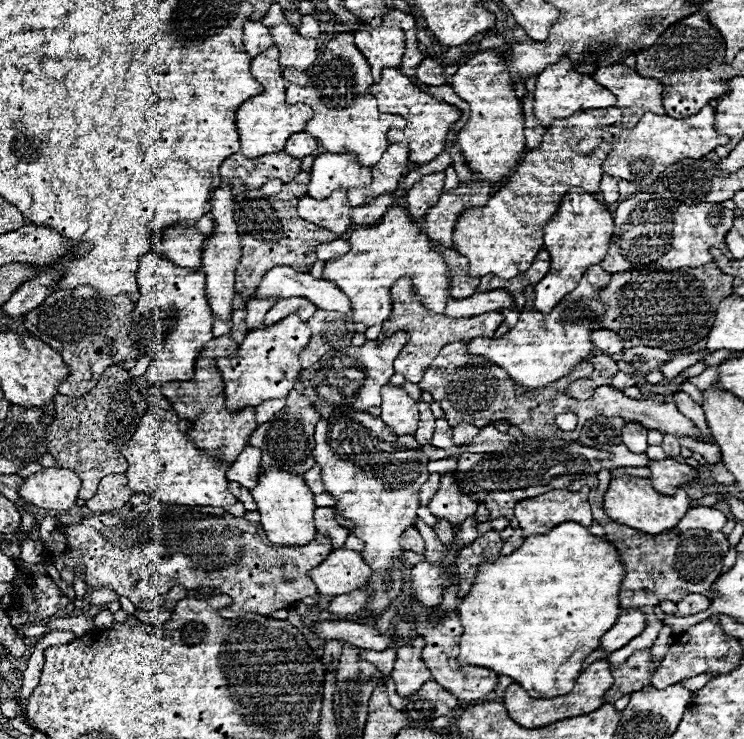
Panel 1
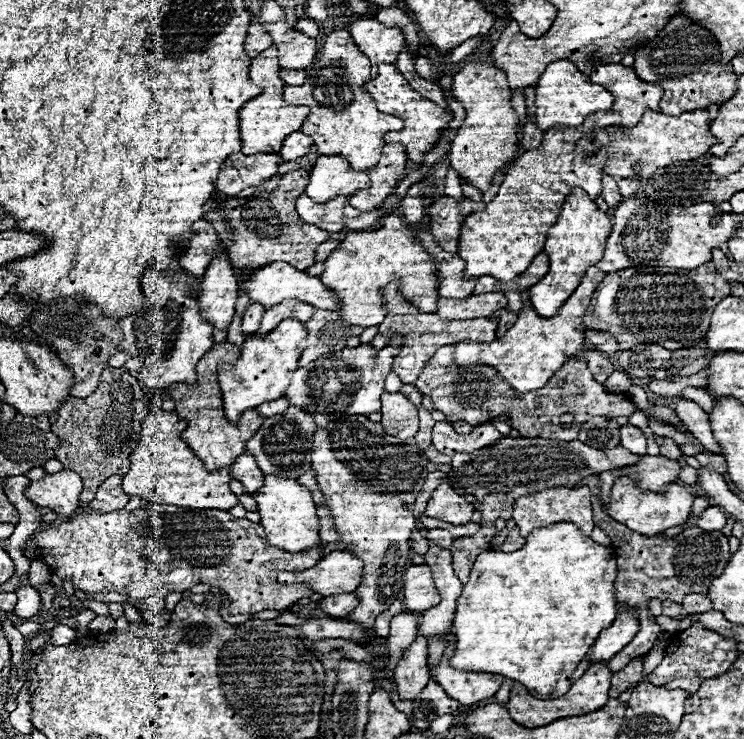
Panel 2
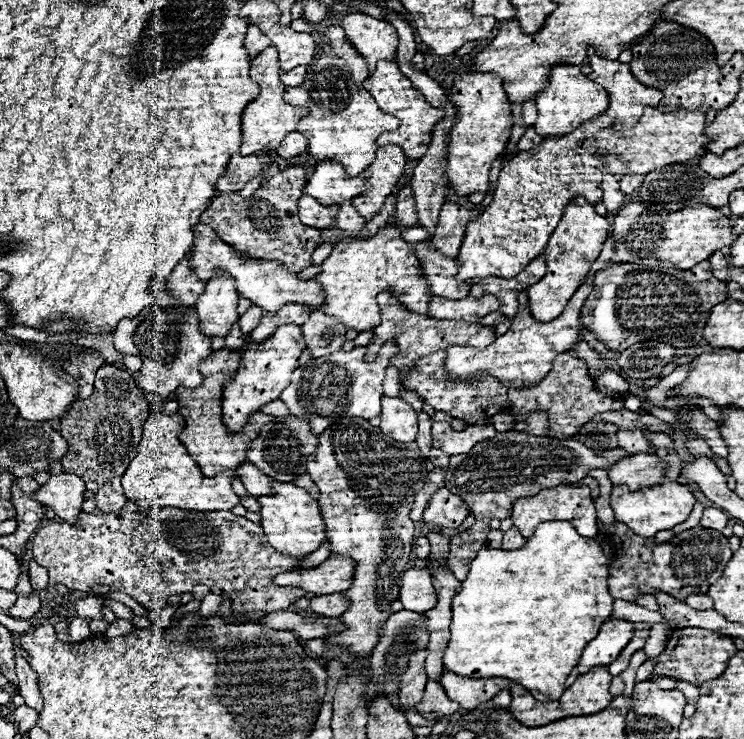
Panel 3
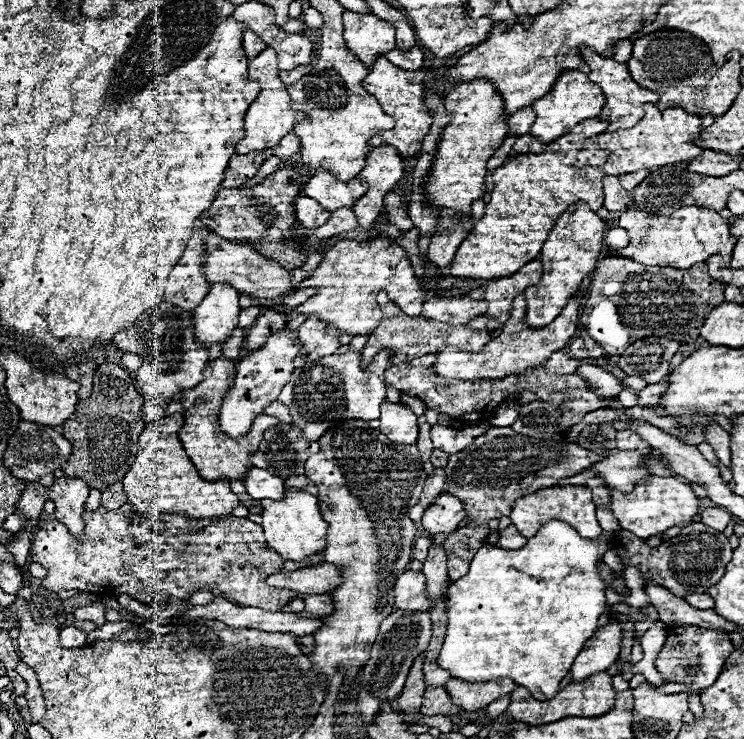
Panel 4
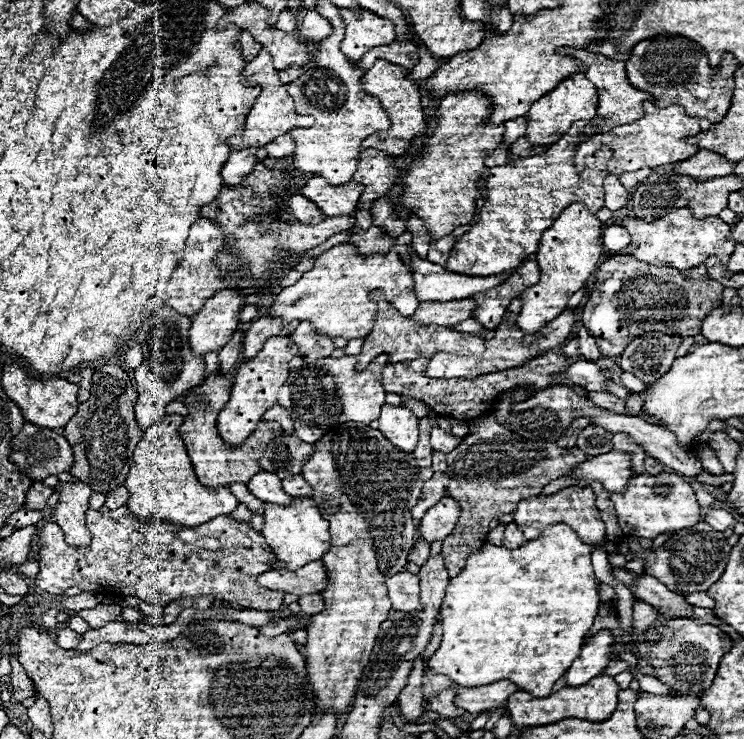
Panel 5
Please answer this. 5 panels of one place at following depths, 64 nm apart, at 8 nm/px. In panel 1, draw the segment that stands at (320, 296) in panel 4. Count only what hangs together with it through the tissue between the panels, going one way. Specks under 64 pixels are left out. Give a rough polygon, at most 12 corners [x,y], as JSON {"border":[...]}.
{"border":[[404,206],[326,262],[352,320],[382,324],[410,276],[444,312],[450,268]]}

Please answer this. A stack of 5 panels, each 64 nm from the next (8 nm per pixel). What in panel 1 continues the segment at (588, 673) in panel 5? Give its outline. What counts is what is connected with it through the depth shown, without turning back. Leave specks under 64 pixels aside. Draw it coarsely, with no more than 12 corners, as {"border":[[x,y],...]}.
{"border":[[624,610],[602,636],[600,648],[616,652],[646,628],[646,616]]}

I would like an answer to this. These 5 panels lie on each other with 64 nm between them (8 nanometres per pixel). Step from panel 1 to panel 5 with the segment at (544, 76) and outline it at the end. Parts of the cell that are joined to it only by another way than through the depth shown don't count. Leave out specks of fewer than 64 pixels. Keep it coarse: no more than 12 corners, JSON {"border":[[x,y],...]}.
{"border":[[584,72],[532,104],[526,138],[554,144],[592,120],[596,86]]}

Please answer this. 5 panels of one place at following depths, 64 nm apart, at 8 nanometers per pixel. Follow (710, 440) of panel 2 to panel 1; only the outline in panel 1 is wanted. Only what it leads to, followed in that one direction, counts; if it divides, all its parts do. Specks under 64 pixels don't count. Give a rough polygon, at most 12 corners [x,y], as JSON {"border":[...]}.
{"border":[[676,390],[672,402],[698,426],[702,436],[710,436],[706,418],[686,392]]}

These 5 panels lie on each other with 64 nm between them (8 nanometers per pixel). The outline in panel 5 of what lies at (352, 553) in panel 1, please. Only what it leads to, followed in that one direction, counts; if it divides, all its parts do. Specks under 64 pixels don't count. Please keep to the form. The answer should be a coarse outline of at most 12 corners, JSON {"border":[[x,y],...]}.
{"border":[[322,560],[296,572],[270,570],[260,586],[288,594],[326,590],[328,570]]}

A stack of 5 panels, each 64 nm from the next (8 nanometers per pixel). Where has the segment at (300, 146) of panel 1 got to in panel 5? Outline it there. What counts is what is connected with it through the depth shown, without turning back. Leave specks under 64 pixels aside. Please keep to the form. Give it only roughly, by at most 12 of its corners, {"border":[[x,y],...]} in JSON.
{"border":[[290,134],[266,146],[268,158],[286,158],[294,154],[296,142]]}

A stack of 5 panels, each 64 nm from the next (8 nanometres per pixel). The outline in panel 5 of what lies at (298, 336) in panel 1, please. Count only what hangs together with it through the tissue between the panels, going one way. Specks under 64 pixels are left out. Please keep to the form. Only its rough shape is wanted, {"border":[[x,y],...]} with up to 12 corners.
{"border":[[272,336],[240,364],[218,414],[240,444],[276,404],[298,346]]}

